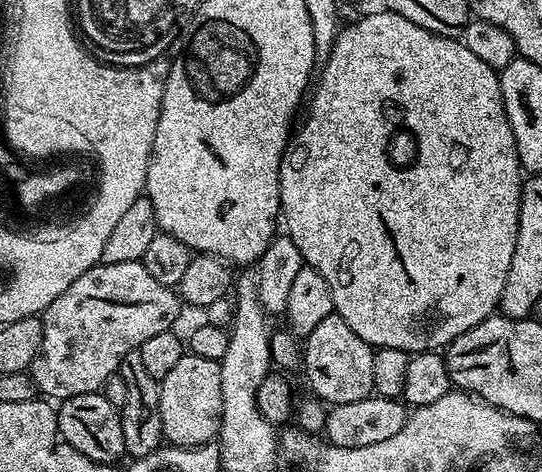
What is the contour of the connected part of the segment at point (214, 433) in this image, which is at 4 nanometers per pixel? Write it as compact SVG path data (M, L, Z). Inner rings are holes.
M185 354L182 359L170 369L166 378L158 381L160 397L158 398L158 414L162 418L164 440L174 448L197 448L203 444L211 444L219 437L222 422L222 370L219 360L198 358Z

